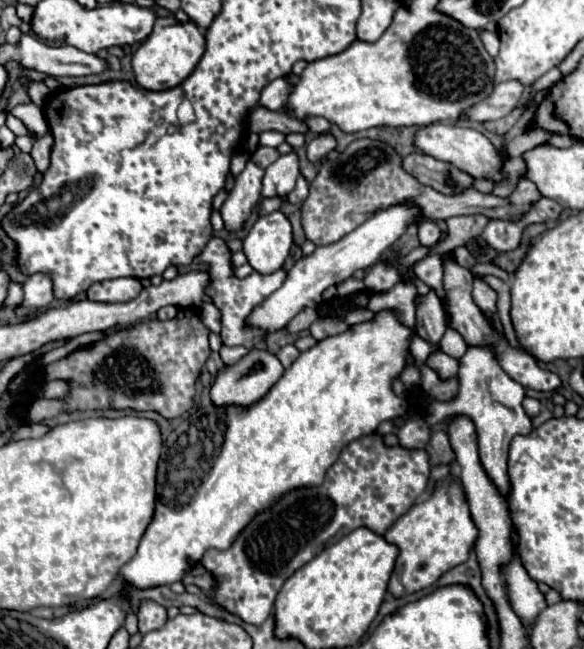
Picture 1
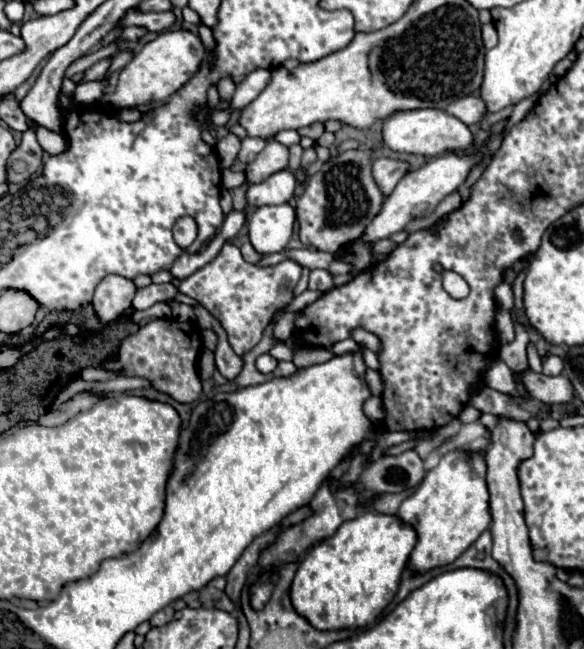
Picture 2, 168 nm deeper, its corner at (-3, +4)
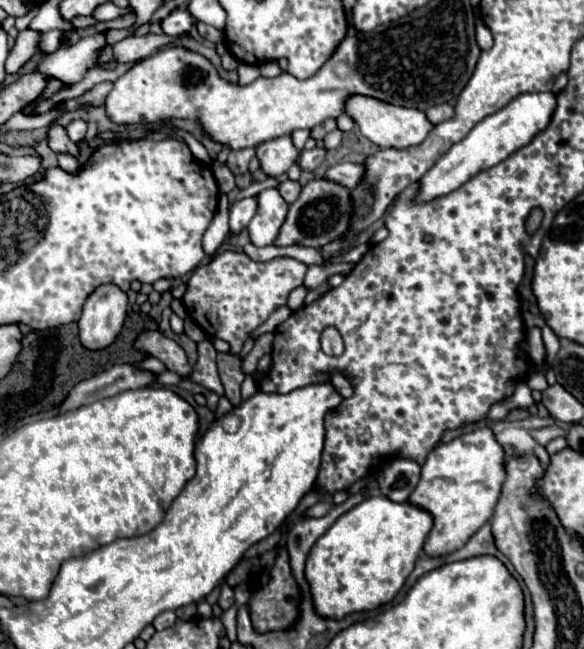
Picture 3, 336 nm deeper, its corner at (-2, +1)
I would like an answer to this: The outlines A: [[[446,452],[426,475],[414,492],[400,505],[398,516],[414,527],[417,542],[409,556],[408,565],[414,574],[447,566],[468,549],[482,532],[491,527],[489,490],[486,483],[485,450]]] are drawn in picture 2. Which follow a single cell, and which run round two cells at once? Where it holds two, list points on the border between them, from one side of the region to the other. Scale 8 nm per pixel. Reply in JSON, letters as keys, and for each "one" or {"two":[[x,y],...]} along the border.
{"A":"one"}

